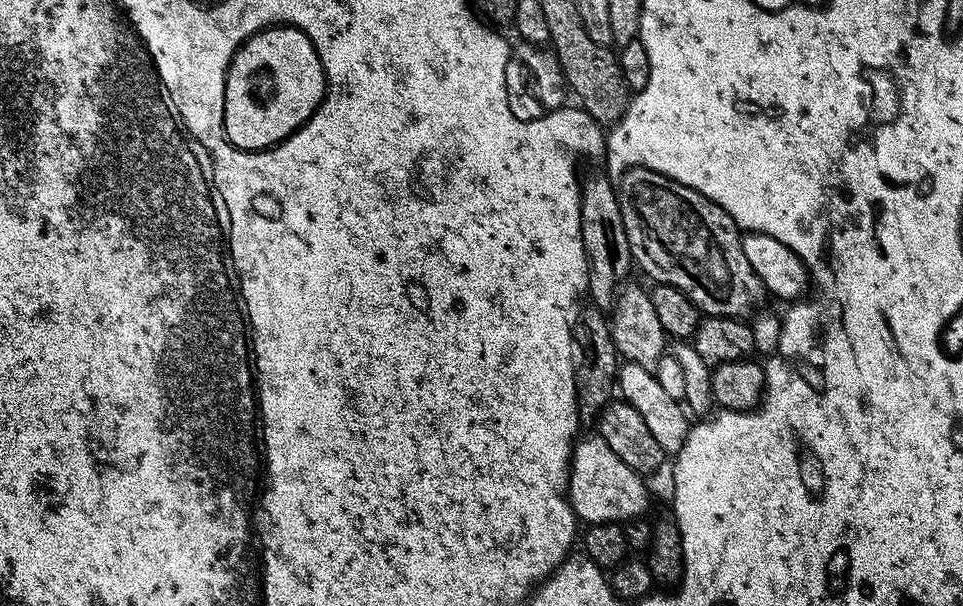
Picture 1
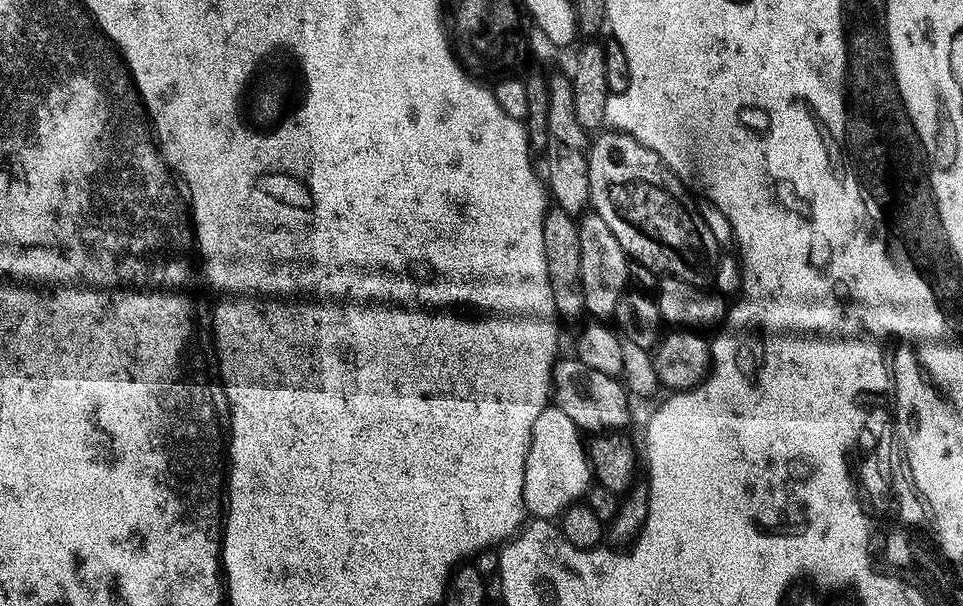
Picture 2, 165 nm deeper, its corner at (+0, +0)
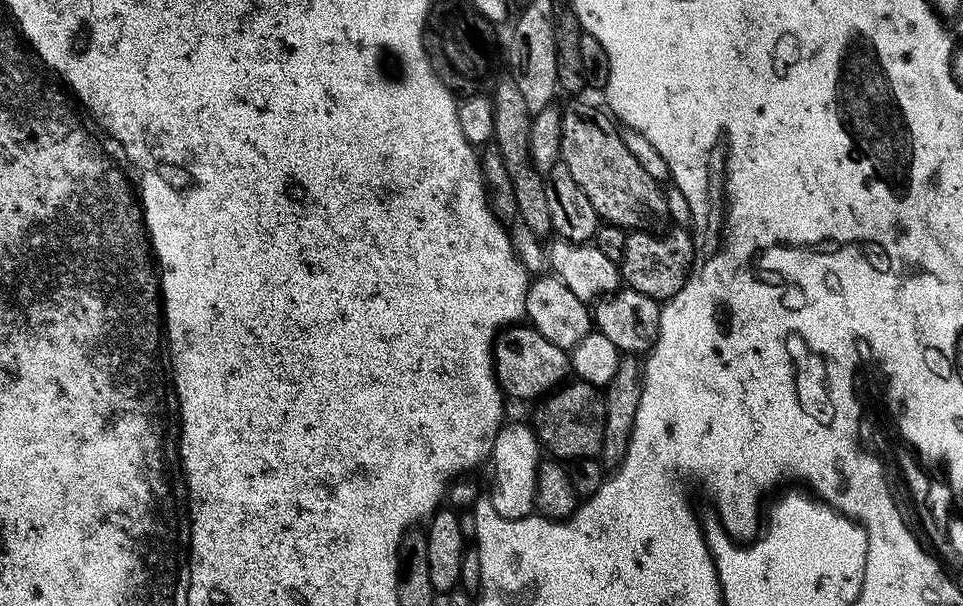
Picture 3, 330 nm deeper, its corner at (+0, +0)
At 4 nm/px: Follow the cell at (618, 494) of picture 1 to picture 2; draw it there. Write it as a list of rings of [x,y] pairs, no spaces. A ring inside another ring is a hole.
[[[549,406],[534,418],[529,432],[528,453],[524,455],[522,498],[524,510],[529,517],[552,520],[564,509],[577,503],[593,483],[592,466],[588,462],[585,441],[574,422],[555,406]]]

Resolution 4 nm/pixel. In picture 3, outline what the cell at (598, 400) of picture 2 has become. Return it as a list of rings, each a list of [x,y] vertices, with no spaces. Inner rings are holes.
[[[533,326],[505,328],[494,341],[492,362],[500,387],[516,400],[535,401],[559,388],[570,376],[569,353],[544,338]]]

